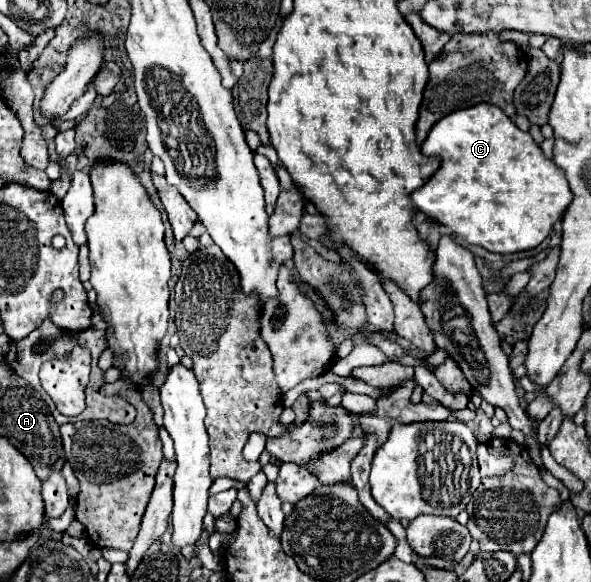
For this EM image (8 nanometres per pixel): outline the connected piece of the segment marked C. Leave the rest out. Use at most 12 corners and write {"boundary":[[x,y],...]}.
{"boundary":[[498,106],[432,126],[410,198],[468,244],[540,246],[564,172]]}

